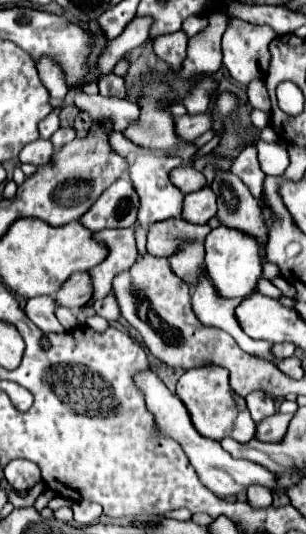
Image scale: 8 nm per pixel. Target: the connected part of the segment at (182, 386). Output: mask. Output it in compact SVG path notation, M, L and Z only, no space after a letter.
M210 363L210 365L188 369L178 381L176 395L186 405L192 425L196 427L196 431L202 437L208 437L214 441L232 437L240 443L246 443L256 435L256 423L252 421L252 417L246 409L246 401L232 391L232 387L228 383L228 371L224 367Z

